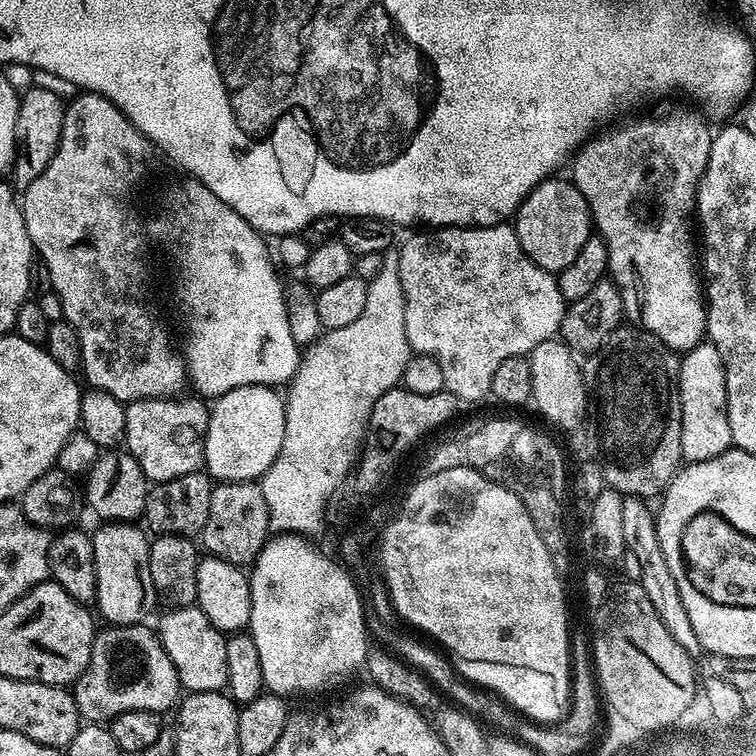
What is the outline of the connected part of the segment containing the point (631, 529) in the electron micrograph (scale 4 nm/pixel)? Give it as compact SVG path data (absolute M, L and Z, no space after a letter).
M640 498L625 499L622 506L623 537L627 551L638 558L642 566L642 578L639 584L644 587L654 610L658 610L658 618L662 618L662 626L670 630L670 638L682 646L689 656L696 658L702 649L698 642L698 634L694 634L694 625L690 623L690 614L686 614L686 605L682 602L682 594L678 591L678 582L674 582L674 574L670 574L670 566L666 566L666 554L662 554L662 546L658 542L656 517L653 509L647 508L645 501Z

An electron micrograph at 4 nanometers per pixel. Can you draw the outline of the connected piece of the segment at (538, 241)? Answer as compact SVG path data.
M545 178L533 188L532 193L520 203L514 217L514 227L522 250L542 270L558 274L578 258L578 250L586 246L589 236L593 235L592 211L586 198L576 189L571 179L556 180Z

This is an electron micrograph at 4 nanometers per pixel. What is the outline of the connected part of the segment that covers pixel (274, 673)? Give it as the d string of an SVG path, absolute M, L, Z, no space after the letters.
M276 534L264 545L260 555L250 568L250 583L252 585L252 609L248 628L254 638L254 646L258 646L258 659L262 662L262 678L265 689L269 693L285 698L291 698L295 692L324 692L331 684L340 684L347 676L358 673L364 667L364 659L370 647L370 635L364 624L363 602L360 600L359 589L351 575L335 559L323 556L312 544L307 544L298 534Z

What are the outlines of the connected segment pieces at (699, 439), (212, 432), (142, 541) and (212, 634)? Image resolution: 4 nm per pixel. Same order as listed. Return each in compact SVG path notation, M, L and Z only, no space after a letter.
M710 342L695 344L683 353L680 362L680 401L682 402L682 442L680 455L697 464L718 458L733 447L728 417L726 370L722 354Z
M269 385L235 387L217 397L209 411L204 439L204 468L216 482L249 482L260 479L281 452L285 440L285 401Z
M104 522L101 525L97 532L91 533L96 567L95 607L100 607L109 625L139 624L158 604L156 587L150 578L149 537L143 527L132 522Z
M176 606L160 620L158 627L160 645L166 650L170 662L174 662L174 670L180 679L181 689L188 692L218 692L227 685L226 678L226 636L208 623L206 614L195 606Z

